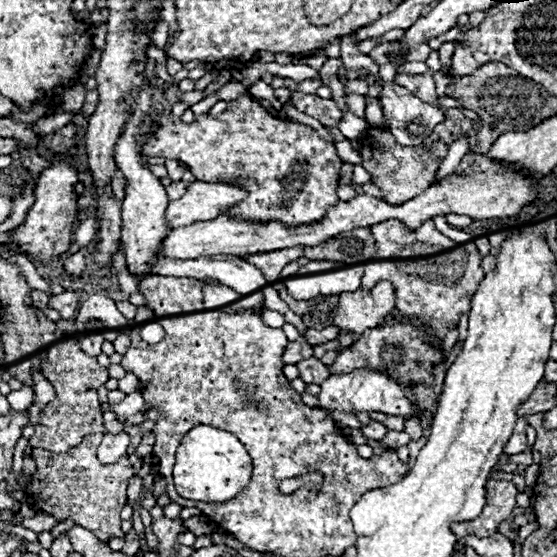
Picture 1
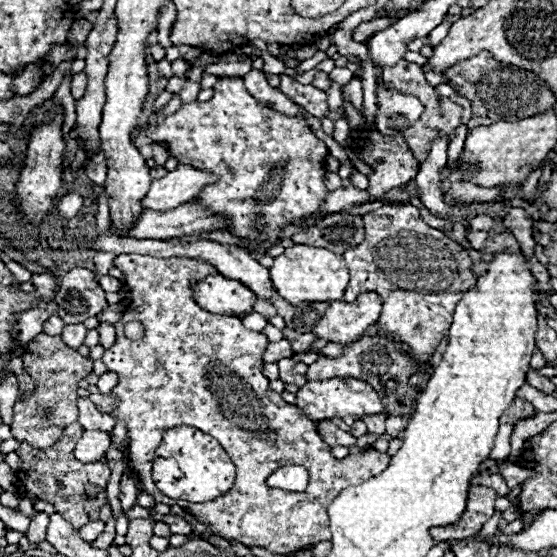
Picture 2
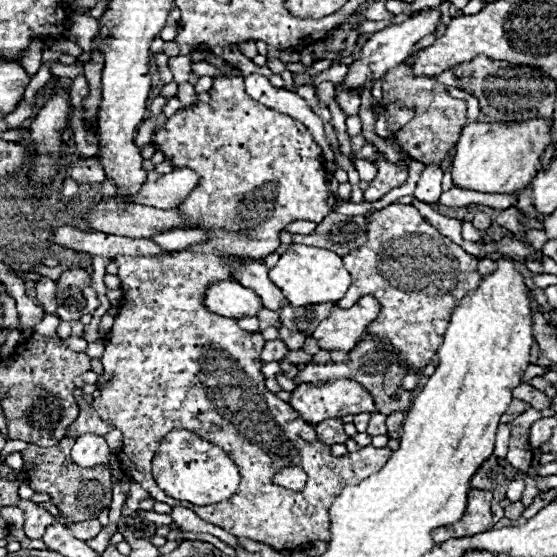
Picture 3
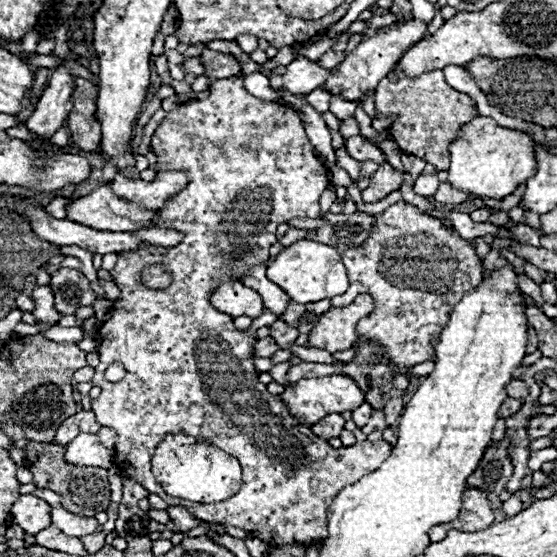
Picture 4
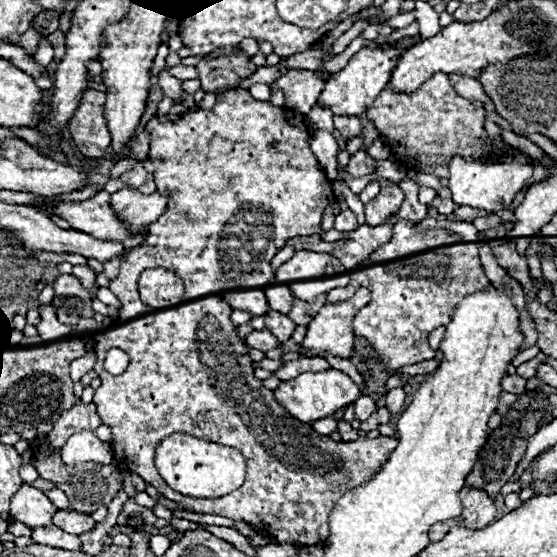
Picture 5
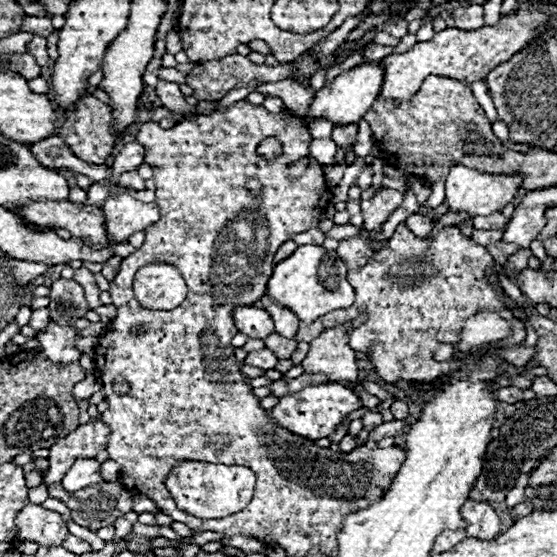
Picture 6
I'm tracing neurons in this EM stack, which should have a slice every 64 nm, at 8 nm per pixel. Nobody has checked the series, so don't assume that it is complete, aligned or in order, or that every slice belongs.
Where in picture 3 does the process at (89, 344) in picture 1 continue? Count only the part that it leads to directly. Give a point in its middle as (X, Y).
(65, 329)

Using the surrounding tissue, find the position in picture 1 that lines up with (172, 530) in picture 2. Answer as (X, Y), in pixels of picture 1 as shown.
(195, 533)

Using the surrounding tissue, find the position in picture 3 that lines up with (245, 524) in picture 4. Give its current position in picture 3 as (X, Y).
(247, 527)

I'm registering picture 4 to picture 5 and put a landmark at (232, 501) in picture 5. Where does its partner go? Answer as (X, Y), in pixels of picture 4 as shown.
(231, 506)

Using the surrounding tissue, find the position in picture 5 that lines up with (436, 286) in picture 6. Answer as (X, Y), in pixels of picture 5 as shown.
(433, 269)

